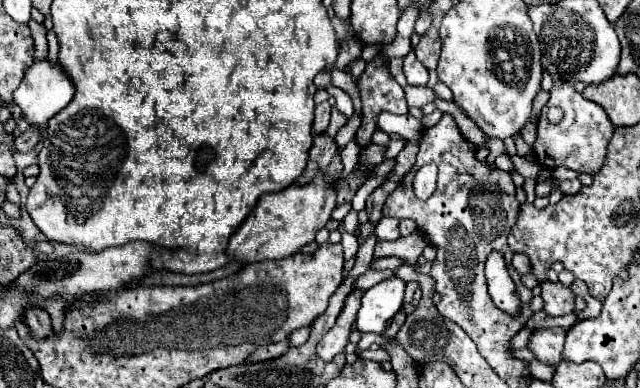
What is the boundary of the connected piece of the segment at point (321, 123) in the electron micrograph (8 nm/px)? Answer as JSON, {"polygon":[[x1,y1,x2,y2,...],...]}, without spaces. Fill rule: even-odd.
{"polygon":[[323,101,321,105,315,107,315,119,313,119,313,131,315,131,315,133,325,133,325,131,327,131,329,111,331,111,329,101]]}

